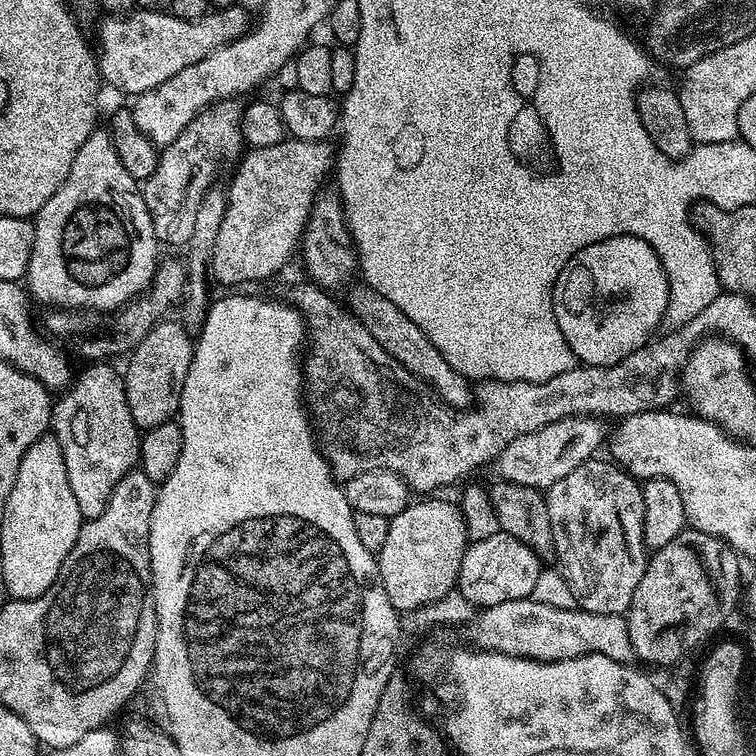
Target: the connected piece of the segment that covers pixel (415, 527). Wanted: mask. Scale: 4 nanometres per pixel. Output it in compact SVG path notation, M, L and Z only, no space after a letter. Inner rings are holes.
M436 498L417 499L420 500L417 504L409 503L397 516L391 517L386 542L378 553L380 580L400 614L415 614L456 588L458 570L470 543L459 503L432 499Z

